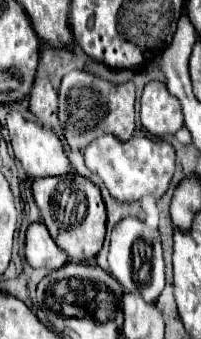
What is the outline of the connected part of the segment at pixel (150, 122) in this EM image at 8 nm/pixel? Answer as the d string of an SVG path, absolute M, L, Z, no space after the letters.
M152 80L146 84L140 100L140 120L154 136L176 134L184 126L182 104L178 104L178 98L170 96L164 82Z

